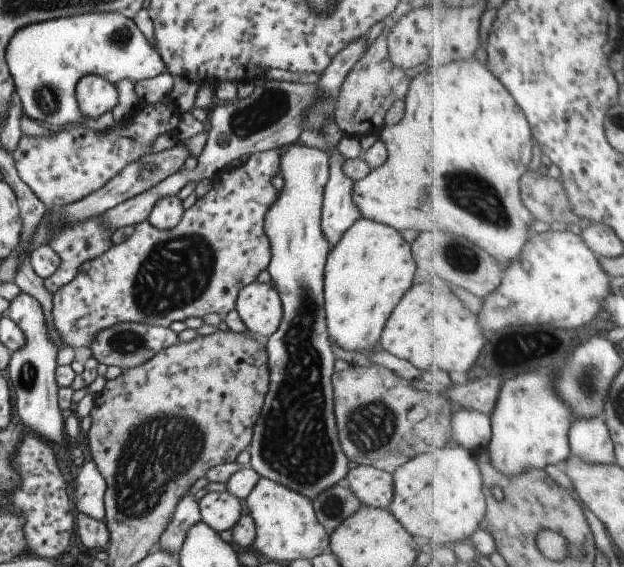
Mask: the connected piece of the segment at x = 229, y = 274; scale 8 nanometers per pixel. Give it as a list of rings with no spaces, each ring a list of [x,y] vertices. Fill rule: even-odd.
[[[280,148],[255,152],[249,155],[240,166],[234,166],[230,170],[224,169],[222,172],[218,172],[213,179],[212,188],[202,198],[198,199],[191,208],[183,212],[180,222],[172,230],[154,228],[148,220],[138,222],[135,226],[135,231],[132,235],[127,236],[124,245],[113,246],[110,250],[106,250],[102,256],[98,256],[98,258],[94,258],[90,262],[84,262],[80,272],[74,276],[74,280],[70,280],[66,286],[53,294],[52,322],[54,322],[54,328],[60,332],[62,342],[66,346],[72,346],[72,348],[90,348],[90,342],[94,340],[94,336],[98,336],[98,333],[102,332],[102,330],[106,330],[106,328],[110,328],[115,324],[122,324],[122,322],[168,327],[173,322],[184,321],[190,318],[190,316],[203,318],[207,314],[216,313],[224,318],[230,310],[234,310],[238,294],[240,294],[242,288],[252,284],[258,278],[258,274],[262,270],[267,270],[268,264],[270,264],[270,244],[268,244],[268,238],[266,238],[266,232],[264,232],[264,220],[266,220],[266,214],[268,214],[270,206],[276,202],[277,190],[274,188],[274,184],[272,184],[272,178],[276,174],[280,175],[280,156],[282,156],[282,152],[284,150],[280,150]]]

